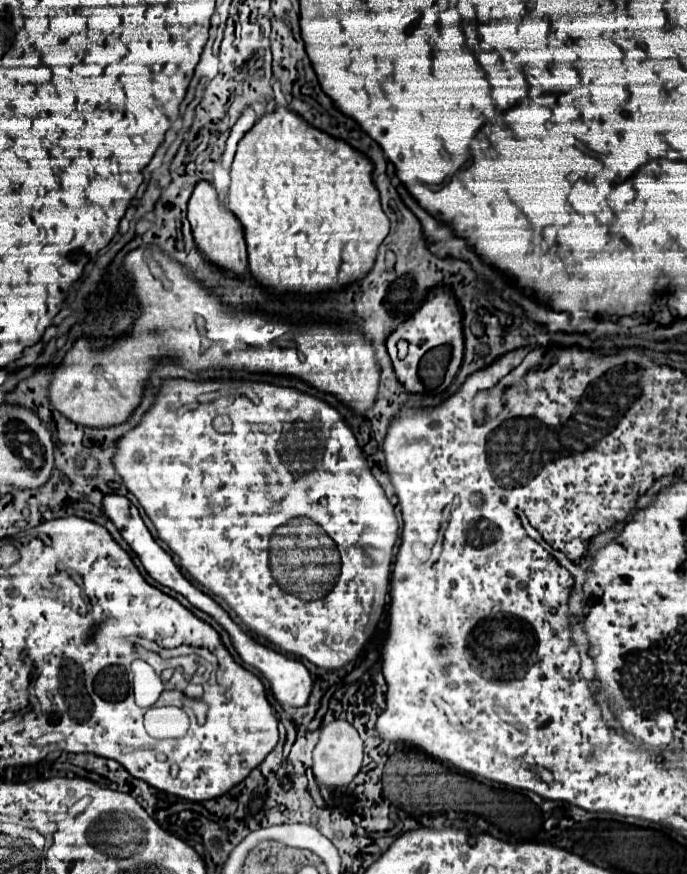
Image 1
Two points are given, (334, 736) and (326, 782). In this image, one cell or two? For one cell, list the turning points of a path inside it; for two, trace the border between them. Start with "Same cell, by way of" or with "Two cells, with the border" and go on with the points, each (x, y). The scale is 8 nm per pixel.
Same cell, by way of (338, 761)

